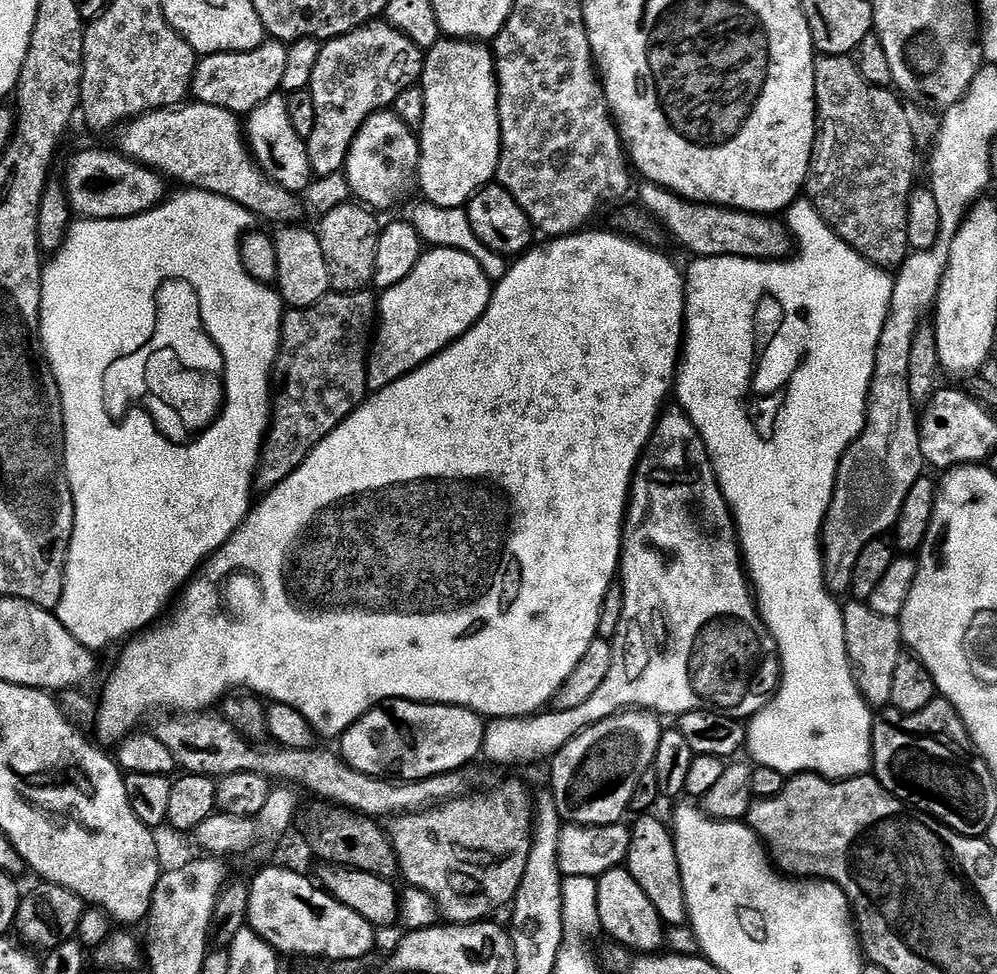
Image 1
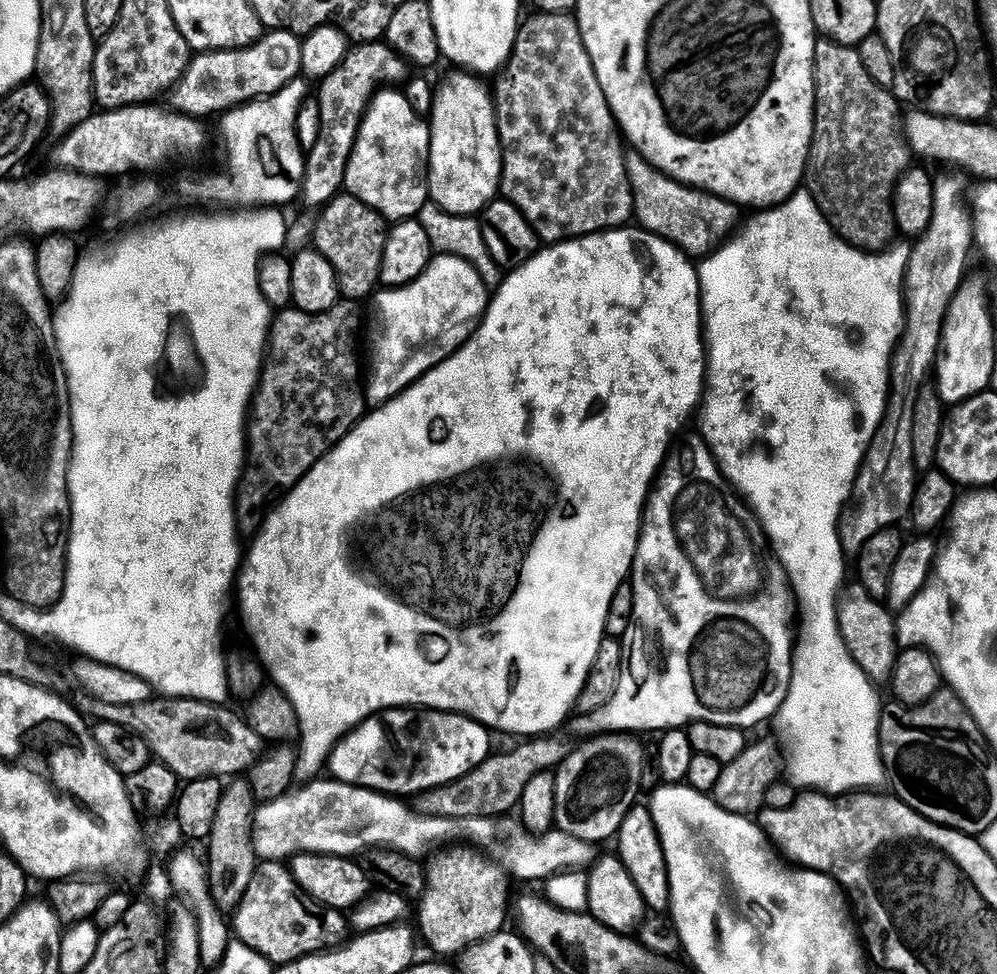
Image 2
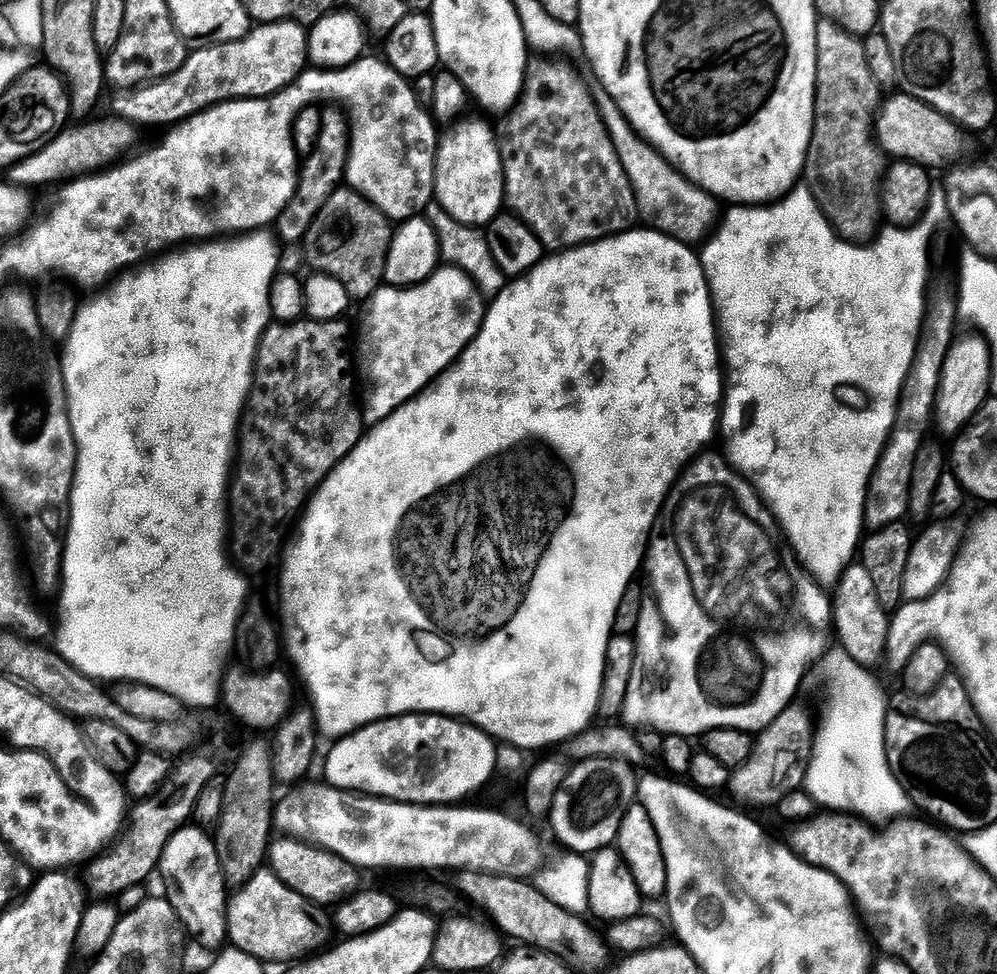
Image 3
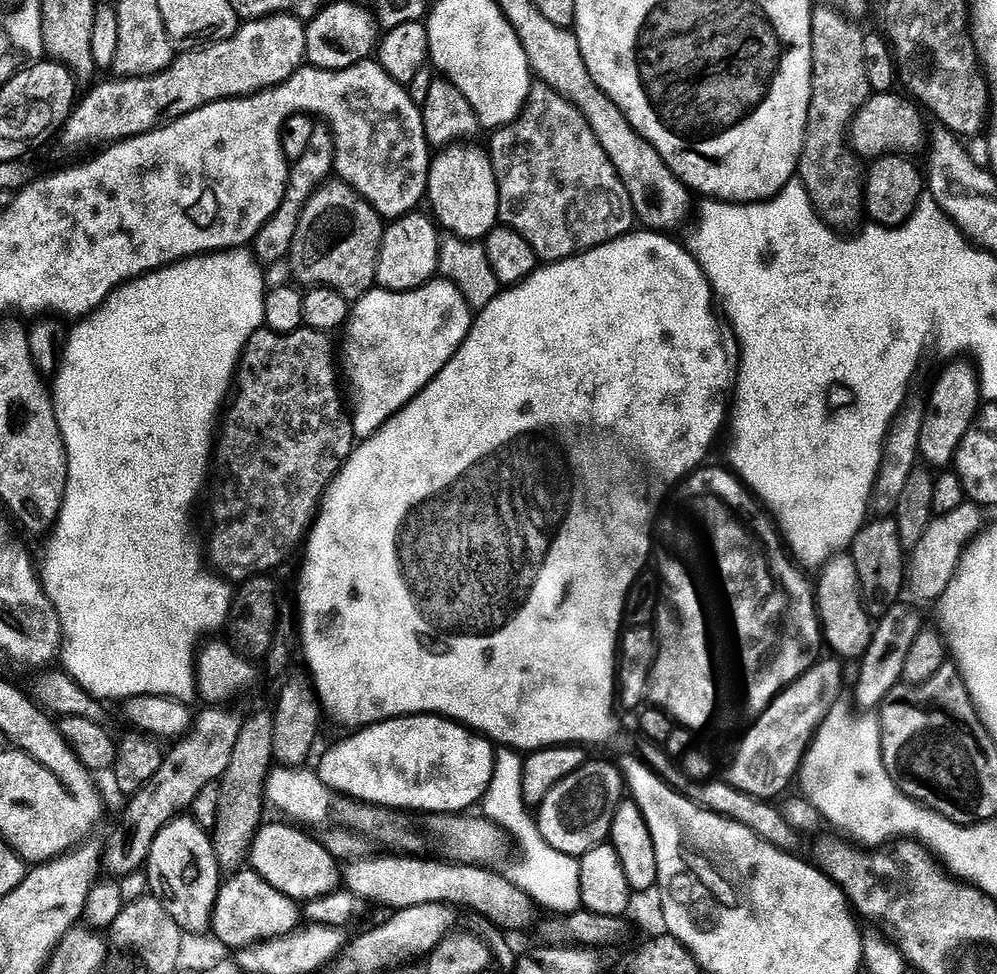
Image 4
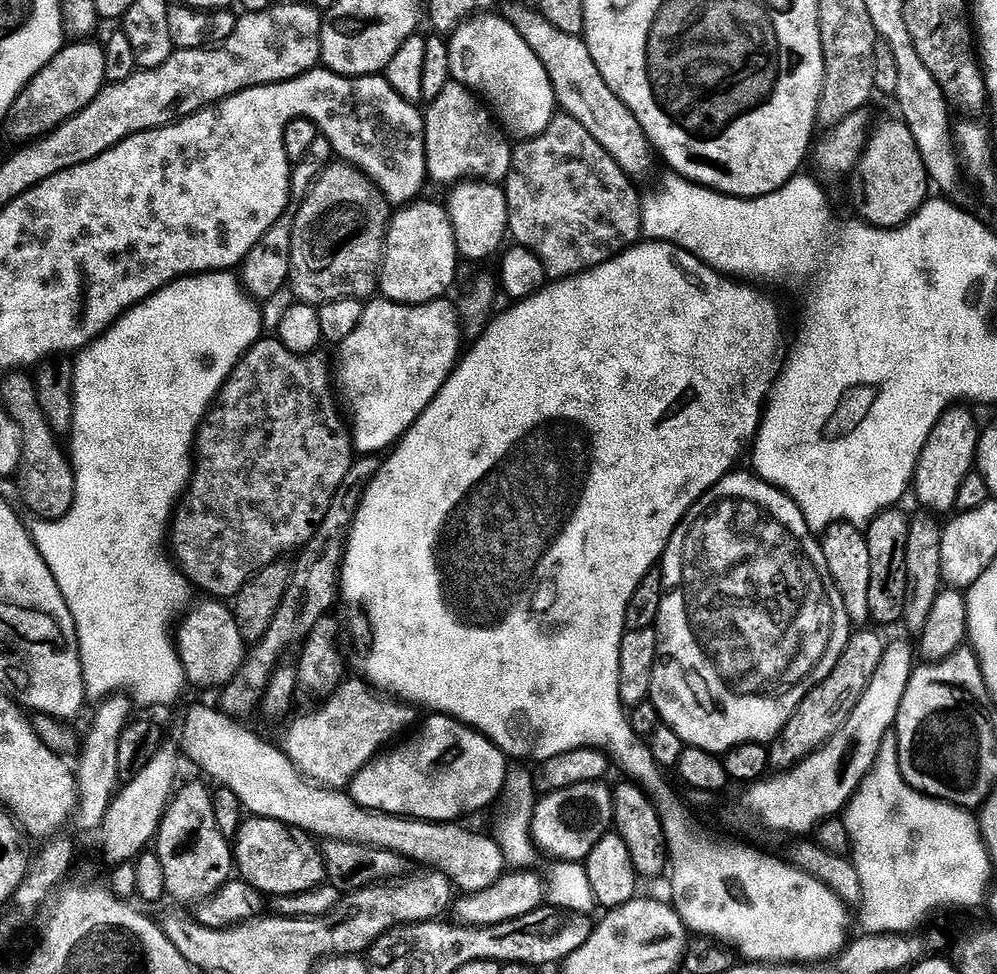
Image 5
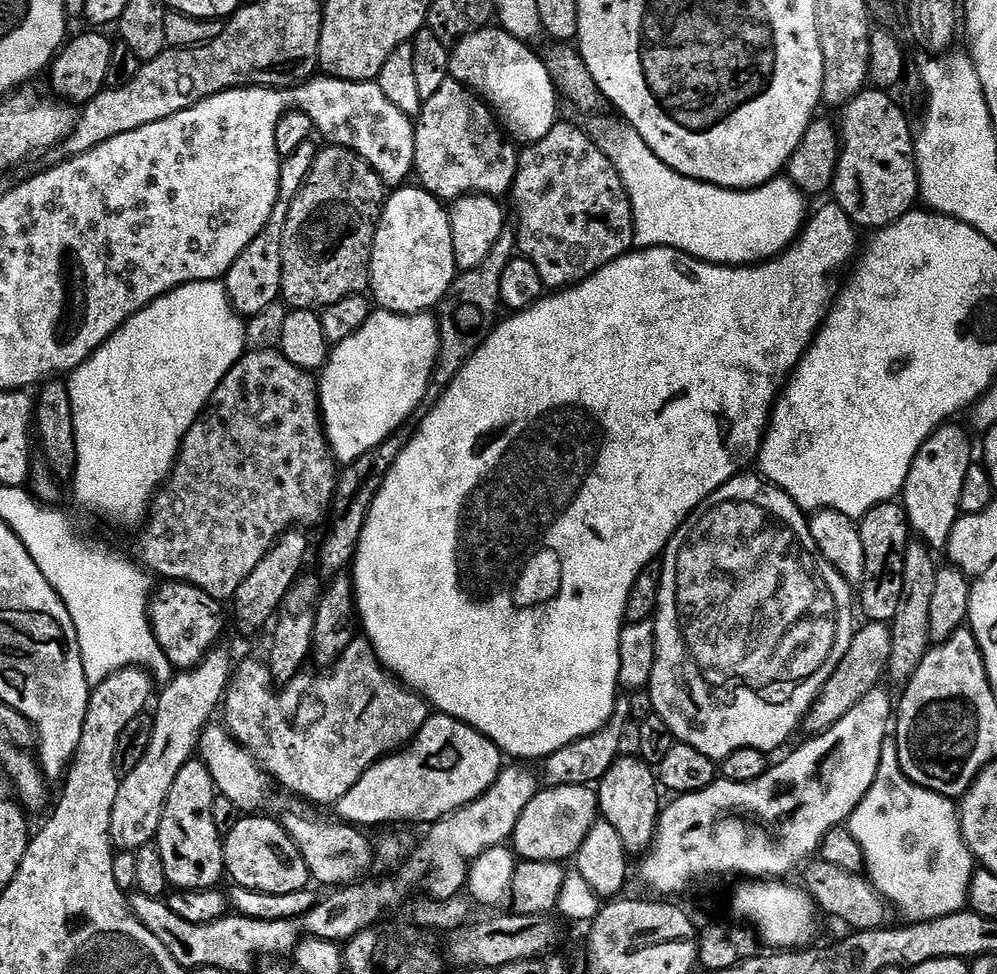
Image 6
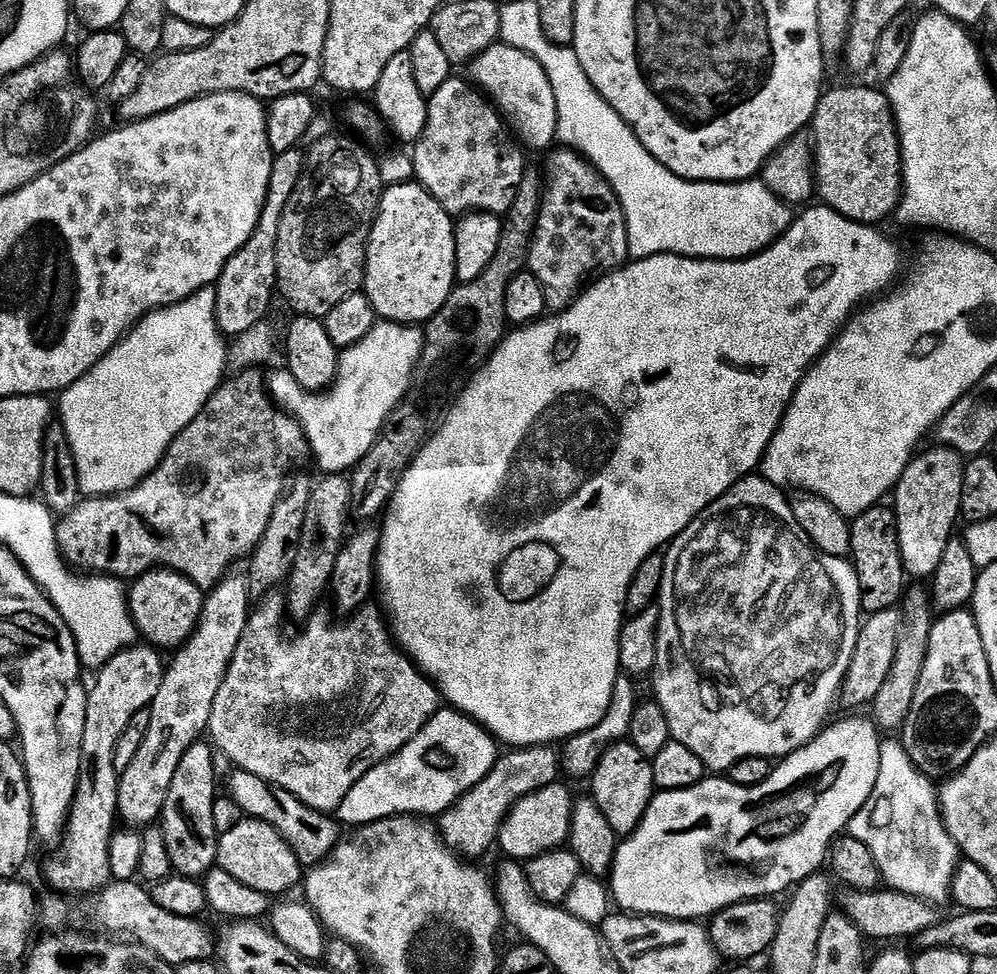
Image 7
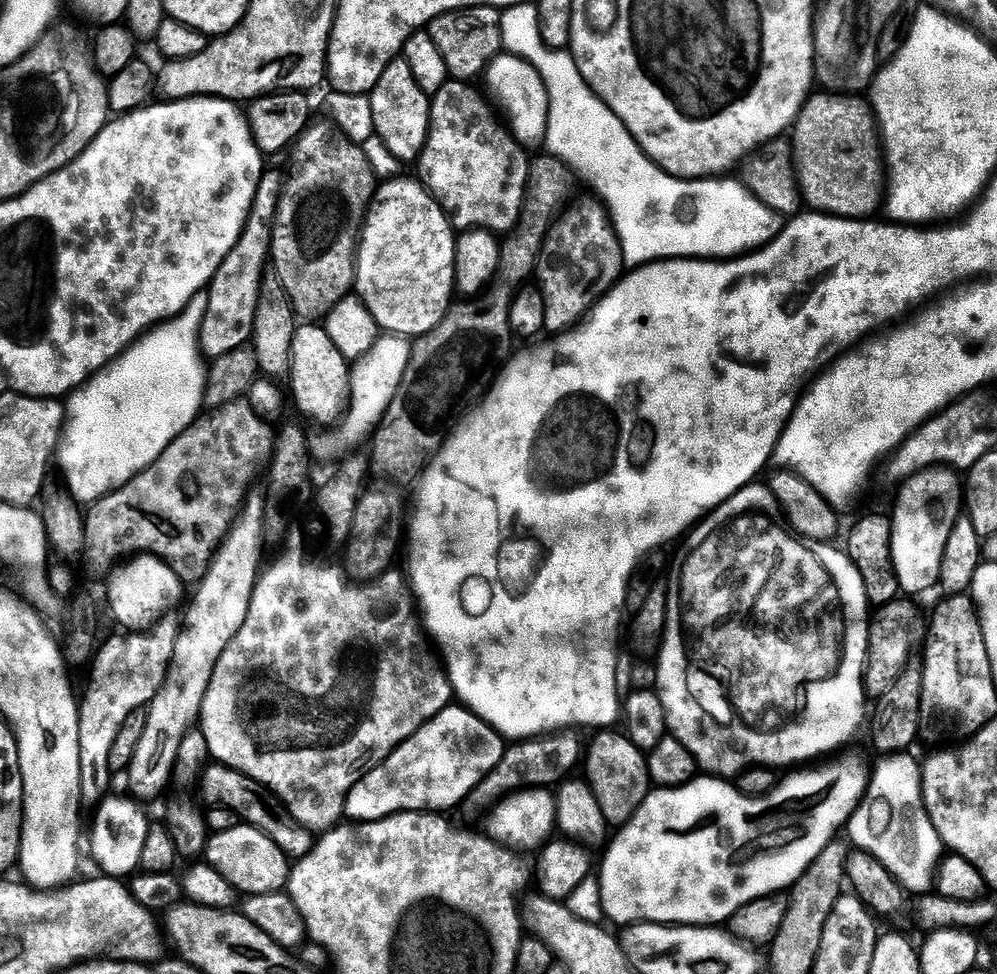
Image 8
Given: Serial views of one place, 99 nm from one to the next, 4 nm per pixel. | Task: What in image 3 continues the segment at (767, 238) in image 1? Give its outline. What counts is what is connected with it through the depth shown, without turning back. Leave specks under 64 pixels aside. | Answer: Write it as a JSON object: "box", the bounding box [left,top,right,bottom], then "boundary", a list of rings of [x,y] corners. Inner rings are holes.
{"box":[596,94,722,246],"boundary":[[[607,94],[596,96],[596,105],[602,114],[602,118],[608,127],[610,138],[614,142],[614,150],[618,150],[618,162],[622,162],[622,170],[626,170],[626,178],[630,178],[630,186],[634,190],[636,210],[641,221],[645,220],[647,227],[654,232],[660,232],[664,236],[677,240],[679,244],[700,246],[715,233],[722,219],[722,204],[715,196],[706,190],[699,188],[697,184],[691,184],[681,172],[676,171],[635,128],[629,124],[622,114],[622,110]]]}

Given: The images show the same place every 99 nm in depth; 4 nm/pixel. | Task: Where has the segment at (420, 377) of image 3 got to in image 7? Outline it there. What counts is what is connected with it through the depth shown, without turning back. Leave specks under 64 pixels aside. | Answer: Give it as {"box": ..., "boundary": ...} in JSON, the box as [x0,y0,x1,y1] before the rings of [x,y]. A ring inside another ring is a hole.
{"box":[268,322,424,474],"boundary":[[[378,322],[367,334],[339,353],[336,378],[327,390],[301,394],[290,385],[287,367],[268,372],[268,395],[277,408],[299,420],[308,439],[311,459],[324,474],[344,474],[377,447],[388,415],[413,387],[412,373],[424,349],[424,332],[419,327],[395,322]],[[296,392],[297,393],[296,393]],[[304,395],[304,396],[299,396]],[[377,439],[377,442],[376,442]]]}

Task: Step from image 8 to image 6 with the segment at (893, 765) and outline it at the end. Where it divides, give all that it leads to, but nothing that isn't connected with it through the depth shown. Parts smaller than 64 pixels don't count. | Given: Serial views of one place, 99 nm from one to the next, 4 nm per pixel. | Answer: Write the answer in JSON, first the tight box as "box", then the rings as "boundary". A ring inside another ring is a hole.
{"box":[846,770,974,922],"boundary":[[[899,770],[893,772],[890,795],[896,799],[896,812],[864,812],[864,808],[856,808],[846,821],[848,832],[858,842],[858,846],[862,846],[865,869],[871,870],[876,864],[872,852],[892,852],[888,856],[890,863],[897,864],[900,868],[908,867],[904,876],[873,875],[871,877],[872,884],[885,901],[895,911],[897,908],[905,916],[903,919],[908,922],[933,920],[942,918],[946,914],[965,911],[968,904],[968,889],[972,887],[974,857],[968,848],[968,843],[964,841],[964,835],[960,829],[960,813],[957,805],[947,796],[931,792],[910,782],[903,772]]]}

